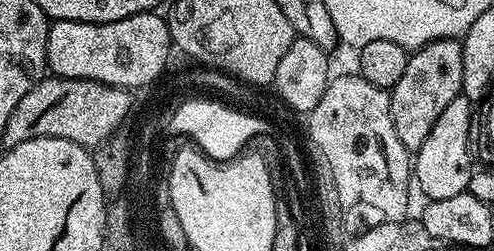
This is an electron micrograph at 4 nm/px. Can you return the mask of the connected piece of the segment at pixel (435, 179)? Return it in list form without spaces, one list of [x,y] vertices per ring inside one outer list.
[[[463,94],[457,95],[455,101],[451,101],[451,105],[447,105],[447,109],[443,109],[443,113],[436,119],[427,141],[423,141],[423,145],[415,152],[411,175],[415,180],[416,190],[418,187],[426,195],[424,197],[426,200],[456,197],[458,193],[469,189],[471,173],[475,169],[474,152],[471,150],[471,140],[474,138],[473,127],[475,131],[473,107],[475,107],[474,100]]]

